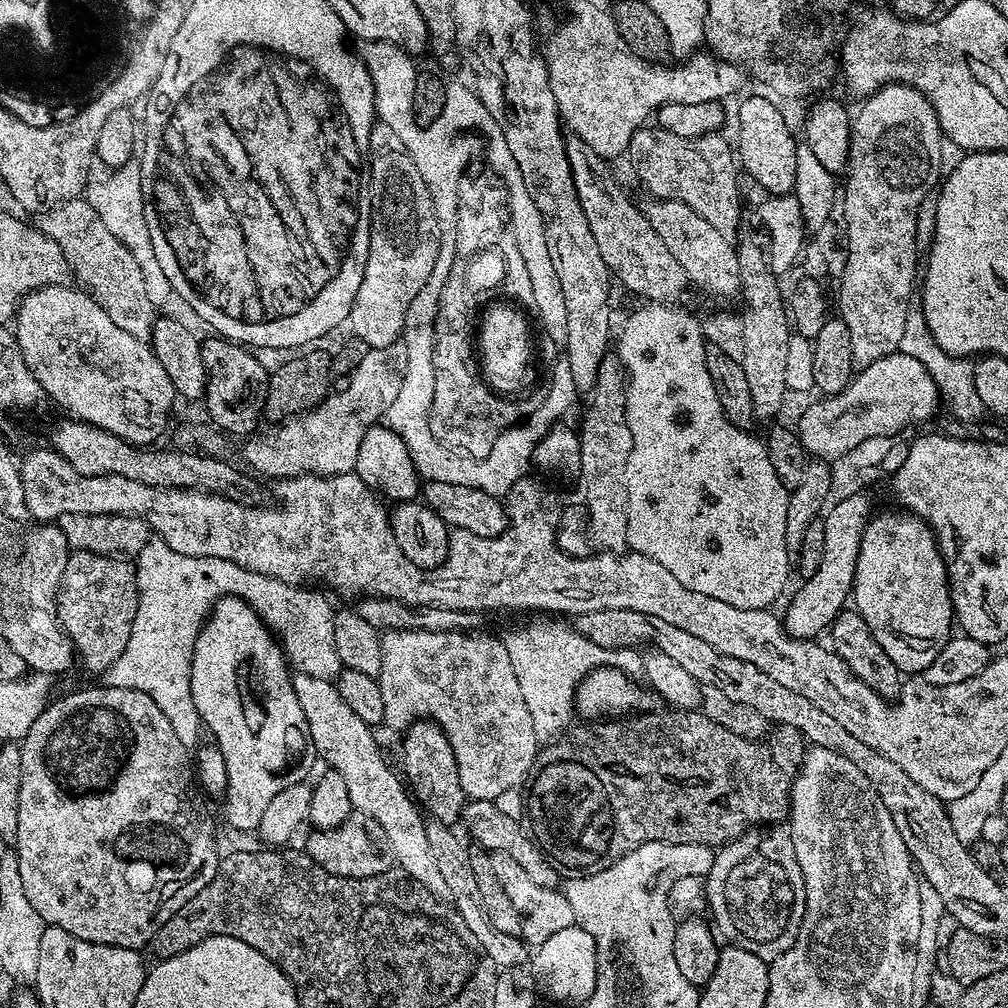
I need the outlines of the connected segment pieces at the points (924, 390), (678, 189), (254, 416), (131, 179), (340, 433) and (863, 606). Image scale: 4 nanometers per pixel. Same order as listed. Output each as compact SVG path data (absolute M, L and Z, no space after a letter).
M900 351L861 367L841 393L817 399L801 412L796 433L807 454L829 464L849 457L867 438L899 437L903 428L930 419L942 408L939 387L929 370Z
M645 126L636 131L634 138L630 138L627 155L632 156L632 168L636 171L637 178L652 191L653 197L680 201L690 206L696 214L701 214L702 218L713 222L719 221L719 217L724 220L734 220L740 208L740 192L728 184L736 183L740 172L731 143L729 146L720 136L722 135L715 132L688 138L665 132L657 126Z
M219 334L209 335L209 340L205 339L201 343L200 349L202 350L202 366L206 366L206 390L204 391L204 399L202 401L203 407L208 407L208 416L221 428L224 432L229 432L232 436L244 436L243 438L248 438L257 431L256 428L260 424L260 415L266 412L266 394L268 393L268 378L270 375L269 369L266 367L264 369L264 364L262 361L258 360L254 355L253 351L247 350L243 345L236 343L235 340L225 340L223 336Z
M136 162L123 164L115 169L96 188L96 193L90 196L90 203L94 210L106 222L106 226L134 254L134 262L142 266L142 278L146 278L146 290L150 302L164 306L168 299L173 299L174 293L162 266L158 266L158 257L154 255L154 246L150 242L150 226L146 226L146 210L144 209L144 195L142 194L142 178L140 165Z
M403 342L370 348L366 358L362 358L351 376L347 377L348 388L325 396L324 401L315 408L297 415L300 416L297 420L274 429L272 436L253 435L244 448L244 460L249 464L247 467L253 473L261 472L271 478L309 474L337 476L353 471L362 438L387 413L394 398L398 398L398 390L402 390L405 378L406 346Z
M907 510L895 511L896 512L880 512L877 516L875 513L875 515L869 519L866 527L864 527L864 533L860 539L858 558L854 565L854 582L852 583L851 599L854 601L855 611L859 612L860 617L866 622L866 626L870 626L874 638L878 642L878 646L882 646L882 650L886 650L886 654L890 654L894 666L898 666L901 673L904 674L908 674L908 672L920 674L923 673L926 666L930 666L930 662L934 662L934 658L938 658L938 650L942 650L942 646L946 646L946 642L951 640L954 635L952 589L948 587L948 565L943 554L940 553L940 545L936 542L936 536L932 532L932 527L929 526L926 521L921 520L919 516L914 516Z

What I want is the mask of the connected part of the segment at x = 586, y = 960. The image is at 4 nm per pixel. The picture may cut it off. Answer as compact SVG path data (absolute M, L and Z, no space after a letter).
M579 926L558 930L558 934L546 938L546 942L535 945L530 956L531 966L530 976L539 991L541 988L552 1000L582 1006L596 989L596 971L598 970L596 939Z

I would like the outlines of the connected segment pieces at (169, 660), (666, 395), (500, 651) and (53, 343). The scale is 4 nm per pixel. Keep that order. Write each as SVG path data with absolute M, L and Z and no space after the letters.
M159 538L148 539L146 546L142 546L142 550L134 557L134 567L138 610L134 614L134 626L130 626L130 642L126 642L126 650L122 650L120 657L103 672L102 680L110 688L133 688L142 690L142 694L150 694L158 710L162 710L162 714L170 718L170 726L174 726L174 734L178 734L182 746L192 750L201 743L202 725L198 706L194 706L194 698L190 694L190 666L200 628L221 596L238 596L247 600L249 604L258 606L261 620L278 637L289 665L296 672L310 674L310 678L330 681L335 681L340 675L342 665L338 658L338 650L334 646L336 612L322 593L307 592L307 587L287 584L273 576L251 572L226 558L194 558L178 554L178 550L170 550L170 546L166 546L166 542Z
M645 303L645 308L632 312L624 329L619 329L620 363L626 373L626 422L632 435L632 449L626 466L626 490L628 491L628 548L633 552L641 552L644 556L654 558L654 562L662 562L682 586L690 590L698 590L698 594L706 594L710 598L718 598L718 602L730 602L730 606L739 608L768 608L784 592L788 584L788 560L790 553L786 550L786 506L790 491L782 482L778 482L778 474L774 474L774 465L768 457L765 441L751 436L751 431L739 428L726 418L722 406L718 402L718 394L714 394L714 382L710 382L710 370L706 370L704 350L706 339L701 328L701 321L683 312L680 306L669 306L664 303Z
M394 630L393 632L384 632L381 635L380 641L382 642L382 670L379 674L380 689L382 690L382 703L384 705L384 723L383 727L393 728L397 734L403 733L407 730L411 724L416 723L417 720L433 720L434 723L440 727L446 734L446 738L450 742L450 746L454 750L454 758L458 762L458 778L462 782L462 790L465 797L472 802L493 802L504 790L510 790L511 788L520 788L525 783L526 777L531 773L535 762L536 754L538 751L538 741L534 734L534 722L530 722L530 709L526 706L526 698L522 698L522 689L518 686L518 677L514 674L514 666L510 666L510 654L506 650L506 646L499 639L494 640L490 636L476 636L480 634L473 634L472 632L431 632L430 630Z
M62 283L35 288L20 301L14 317L14 331L26 366L30 366L34 378L38 378L45 397L53 400L71 419L118 434L118 438L137 446L155 445L152 443L168 428L172 403L178 400L166 370L162 370L162 362L158 362L145 341L130 338L126 330L114 326L106 310L102 310L87 291L68 287L67 283Z

